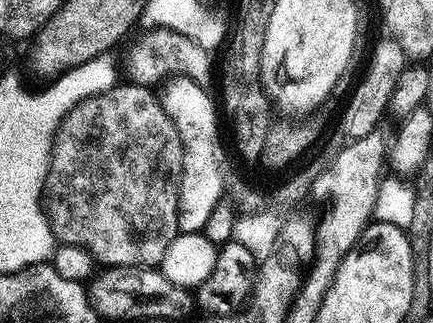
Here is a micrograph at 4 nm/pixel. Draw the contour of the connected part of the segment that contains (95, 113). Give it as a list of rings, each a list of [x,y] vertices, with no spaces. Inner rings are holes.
[[[116,84],[110,90],[81,100],[60,120],[55,139],[51,141],[51,163],[43,181],[41,199],[51,233],[60,243],[87,250],[104,267],[158,267],[165,248],[169,248],[179,233],[177,200],[183,149],[181,140],[173,137],[169,116],[151,92],[146,86]],[[166,154],[171,154],[171,166],[163,166],[159,159]]]

